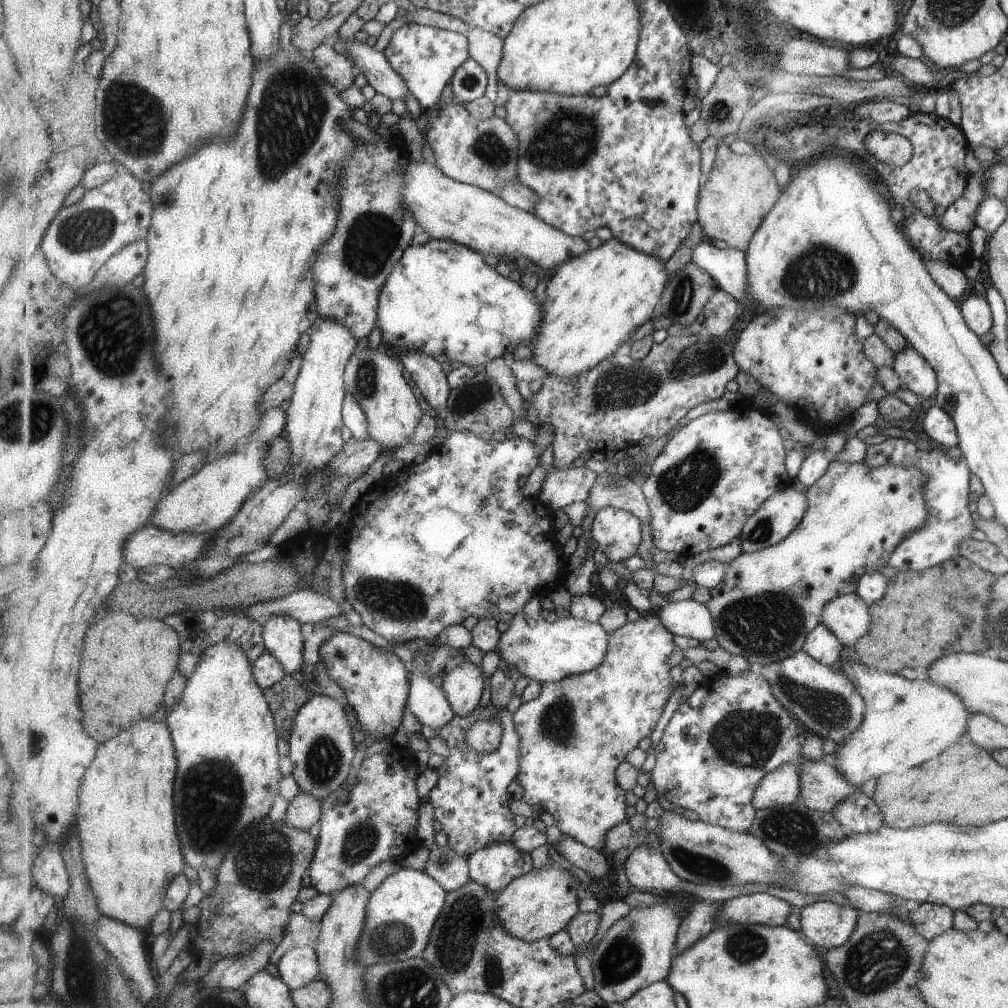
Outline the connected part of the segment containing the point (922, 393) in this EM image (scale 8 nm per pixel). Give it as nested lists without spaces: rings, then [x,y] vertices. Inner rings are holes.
[[[909,344],[903,348],[903,352],[894,354],[892,370],[901,378],[903,388],[907,388],[919,400],[935,394],[936,379],[931,366]]]

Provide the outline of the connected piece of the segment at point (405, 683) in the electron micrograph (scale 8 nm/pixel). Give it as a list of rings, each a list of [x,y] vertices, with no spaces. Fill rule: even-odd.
[[[337,630],[327,633],[327,640],[321,646],[320,661],[327,666],[331,678],[339,682],[341,688],[345,690],[348,704],[357,714],[368,740],[389,740],[402,728],[401,722],[408,706],[411,669],[397,654],[389,649],[379,648],[361,637]]]

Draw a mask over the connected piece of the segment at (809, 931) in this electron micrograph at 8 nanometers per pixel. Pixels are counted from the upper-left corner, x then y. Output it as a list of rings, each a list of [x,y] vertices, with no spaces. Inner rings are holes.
[[[815,902],[800,913],[801,934],[815,947],[841,946],[857,928],[860,912],[847,904]]]

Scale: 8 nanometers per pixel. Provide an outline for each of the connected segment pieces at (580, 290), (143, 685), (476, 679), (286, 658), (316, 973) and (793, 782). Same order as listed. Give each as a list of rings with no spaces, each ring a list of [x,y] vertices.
[[[614,235],[594,250],[587,250],[576,258],[565,262],[559,270],[552,272],[546,286],[546,301],[543,303],[543,322],[534,346],[535,362],[545,368],[549,375],[573,378],[595,368],[599,362],[614,353],[620,353],[625,342],[629,342],[643,324],[655,318],[655,310],[660,306],[662,295],[671,276],[665,269],[665,260],[645,254]]]
[[[117,612],[117,614],[111,614],[107,616],[105,620],[93,624],[89,628],[89,634],[87,634],[87,640],[85,640],[85,658],[83,658],[83,668],[81,668],[81,706],[83,706],[83,719],[85,728],[89,730],[89,734],[93,734],[93,738],[97,738],[99,742],[103,742],[103,746],[107,740],[113,739],[117,734],[120,734],[123,730],[131,728],[133,722],[139,721],[140,719],[148,718],[152,716],[163,706],[165,701],[165,692],[167,692],[167,684],[173,680],[177,670],[180,669],[181,663],[181,638],[180,635],[171,627],[168,626],[163,619],[155,619],[148,617],[135,617],[130,613]]]
[[[461,662],[443,676],[442,688],[448,695],[453,710],[460,716],[469,716],[479,707],[481,696],[485,692],[485,676],[482,667],[472,662]]]
[[[273,616],[264,625],[266,651],[273,654],[285,666],[286,675],[300,676],[305,666],[301,622],[282,616]]]
[[[309,946],[293,948],[278,962],[278,972],[290,988],[303,988],[320,978],[319,958]]]
[[[785,762],[779,770],[773,770],[769,776],[761,782],[757,794],[755,794],[755,808],[767,809],[775,808],[777,806],[789,806],[801,802],[801,774],[800,766],[797,762]]]

